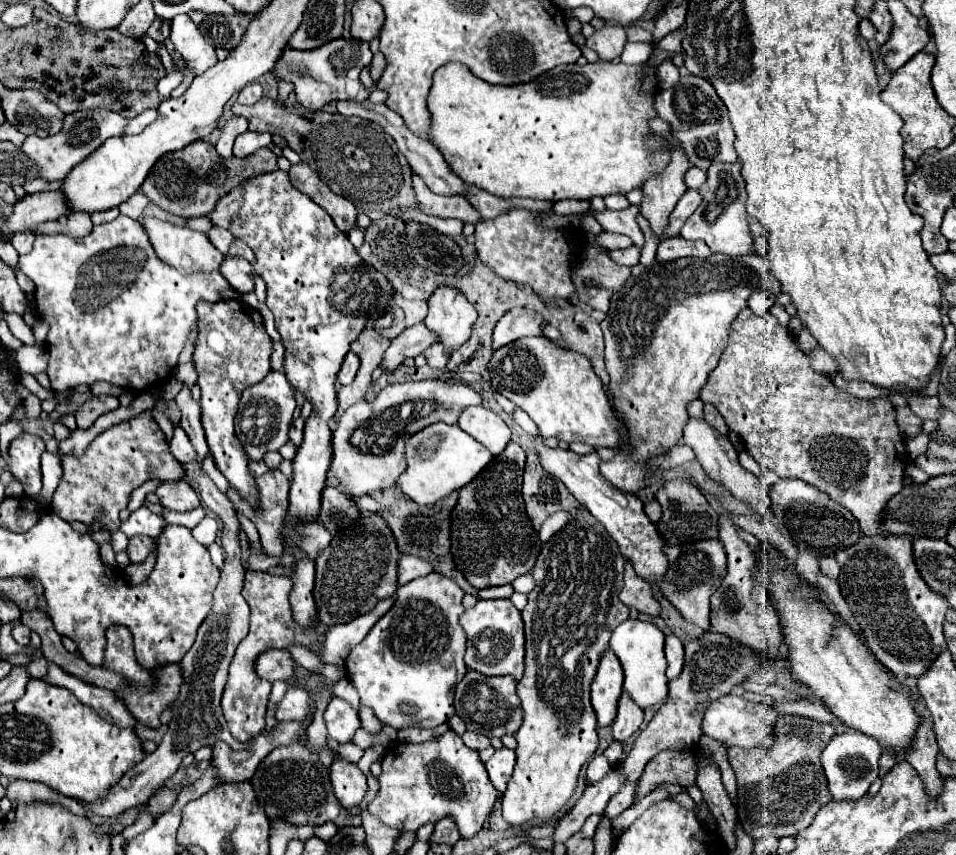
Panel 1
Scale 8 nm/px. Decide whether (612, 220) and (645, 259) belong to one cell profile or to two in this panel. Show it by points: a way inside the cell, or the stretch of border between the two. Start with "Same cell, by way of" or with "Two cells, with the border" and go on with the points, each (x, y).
Two cells, with the border (640, 214), (638, 215), (637, 222), (638, 225), (642, 228), (645, 237), (645, 245), (644, 247), (642, 247), (641, 250)

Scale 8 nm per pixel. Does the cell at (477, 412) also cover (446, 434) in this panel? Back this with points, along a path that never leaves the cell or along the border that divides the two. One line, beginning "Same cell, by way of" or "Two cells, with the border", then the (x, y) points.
Two cells, with the border (457, 424), (468, 435), (474, 437), (476, 441), (483, 443), (487, 450), (490, 450), (491, 454), (495, 456)

